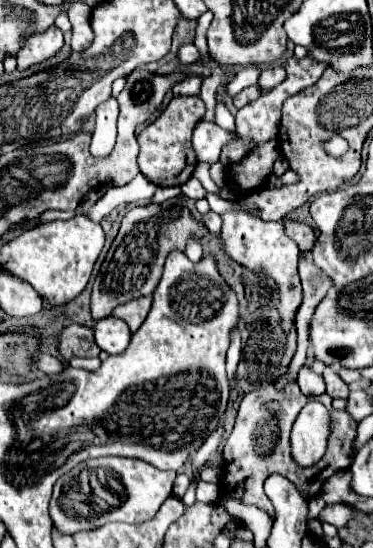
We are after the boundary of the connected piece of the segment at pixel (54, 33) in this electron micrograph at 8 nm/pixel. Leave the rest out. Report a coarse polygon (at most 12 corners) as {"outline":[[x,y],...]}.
{"outline":[[51,27],[27,39],[17,53],[17,69],[55,57],[63,33]]}

